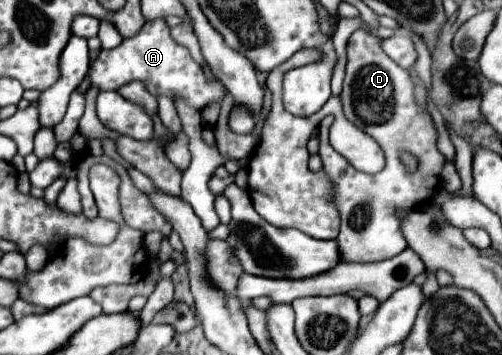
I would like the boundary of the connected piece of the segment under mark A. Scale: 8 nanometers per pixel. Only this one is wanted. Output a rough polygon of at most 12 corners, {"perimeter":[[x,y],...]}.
{"perimeter":[[163,19],[101,49],[89,89],[135,79],[195,109],[223,101]]}

